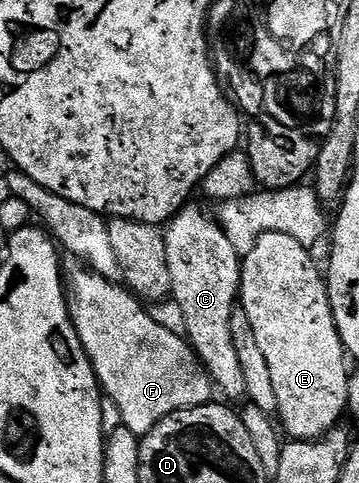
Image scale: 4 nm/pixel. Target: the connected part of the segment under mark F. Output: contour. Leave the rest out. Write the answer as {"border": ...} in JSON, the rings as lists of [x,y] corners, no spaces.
{"border":[[[78,259],[66,260],[62,268],[67,273],[66,295],[72,325],[92,360],[103,395],[118,406],[124,426],[142,438],[162,418],[213,399],[212,378],[184,336],[170,334],[166,326],[160,326],[151,311],[115,279],[100,276],[82,266]]]}

